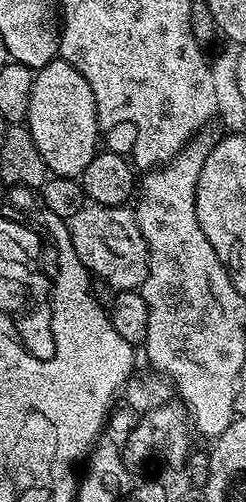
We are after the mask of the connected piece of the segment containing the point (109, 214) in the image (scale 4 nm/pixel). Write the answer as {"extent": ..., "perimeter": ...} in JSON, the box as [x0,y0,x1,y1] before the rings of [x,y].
{"extent":[67,205,147,291],"perimeter":[[[84,205],[81,213],[73,213],[67,228],[73,237],[73,249],[77,249],[77,257],[87,266],[88,271],[98,282],[106,283],[112,291],[139,291],[147,276],[147,246],[145,237],[141,237],[141,229],[135,220],[134,210],[130,206],[101,207]]]}

